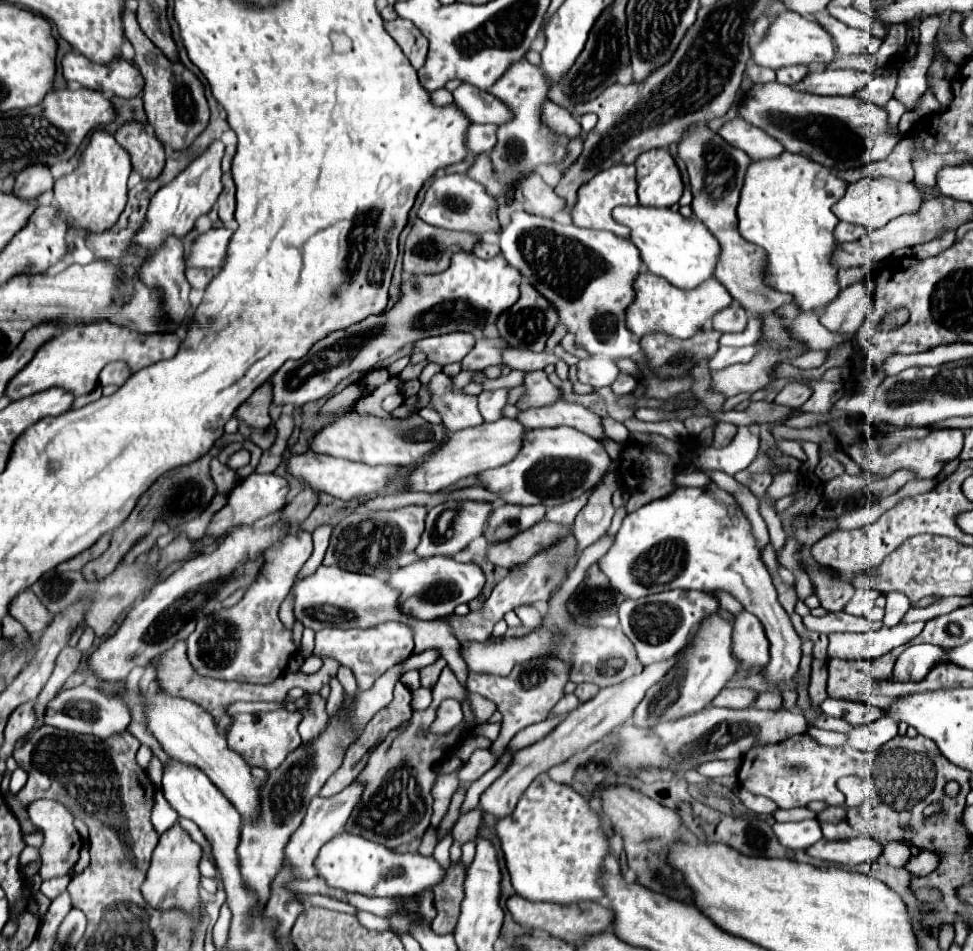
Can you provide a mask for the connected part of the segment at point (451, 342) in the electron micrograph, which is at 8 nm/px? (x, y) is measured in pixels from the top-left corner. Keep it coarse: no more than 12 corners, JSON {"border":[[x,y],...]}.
{"border":[[471,333],[427,337],[413,345],[427,361],[461,361],[475,345]]}

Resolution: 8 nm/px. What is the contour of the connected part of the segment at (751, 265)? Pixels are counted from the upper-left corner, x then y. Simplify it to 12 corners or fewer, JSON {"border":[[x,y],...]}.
{"border":[[707,125],[679,141],[691,209],[721,245],[715,279],[753,317],[791,303],[737,229],[749,155]]}

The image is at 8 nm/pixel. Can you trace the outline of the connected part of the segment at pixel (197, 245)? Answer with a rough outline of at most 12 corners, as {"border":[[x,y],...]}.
{"border":[[211,227],[193,243],[189,267],[219,271],[233,231]]}

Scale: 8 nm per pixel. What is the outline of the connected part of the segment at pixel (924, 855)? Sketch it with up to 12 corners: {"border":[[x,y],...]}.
{"border":[[921,851],[905,869],[913,877],[929,875],[939,865],[939,855]]}

